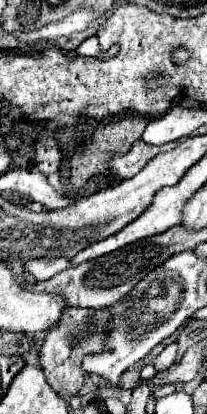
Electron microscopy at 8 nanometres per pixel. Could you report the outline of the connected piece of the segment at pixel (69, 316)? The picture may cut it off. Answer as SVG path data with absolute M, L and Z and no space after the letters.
M104 306L104 308L66 308L62 318L46 332L46 338L42 342L42 348L38 352L40 356L40 366L48 378L48 384L58 392L58 394L64 394L64 396L76 396L80 392L80 388L84 386L84 378L86 378L86 370L82 368L82 360L88 356L88 354L100 354L106 350L106 332L110 332L110 308Z

